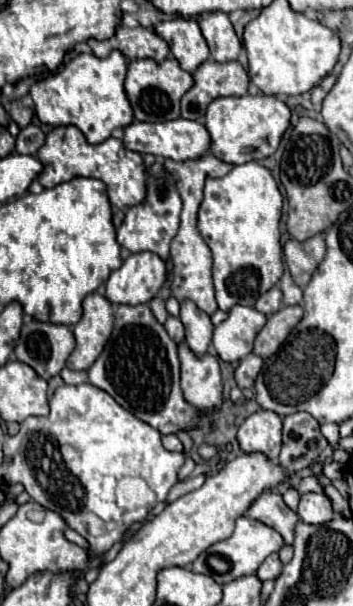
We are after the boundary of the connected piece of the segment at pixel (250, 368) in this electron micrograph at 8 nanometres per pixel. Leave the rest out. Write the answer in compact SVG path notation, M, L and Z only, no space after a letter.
M250 352L250 356L246 356L246 358L242 358L236 368L238 388L252 388L260 368L262 368L262 358L254 356L254 352Z

